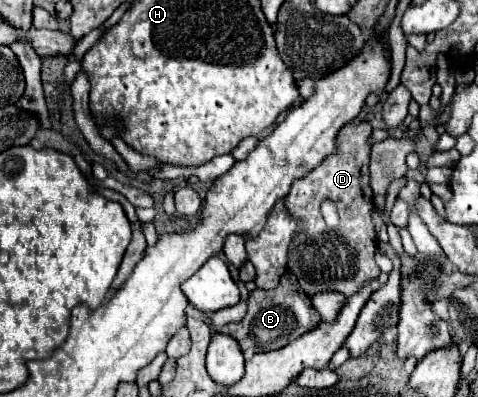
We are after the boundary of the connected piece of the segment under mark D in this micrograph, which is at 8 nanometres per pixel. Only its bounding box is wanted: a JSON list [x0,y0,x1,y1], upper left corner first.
[286,121,380,295]

